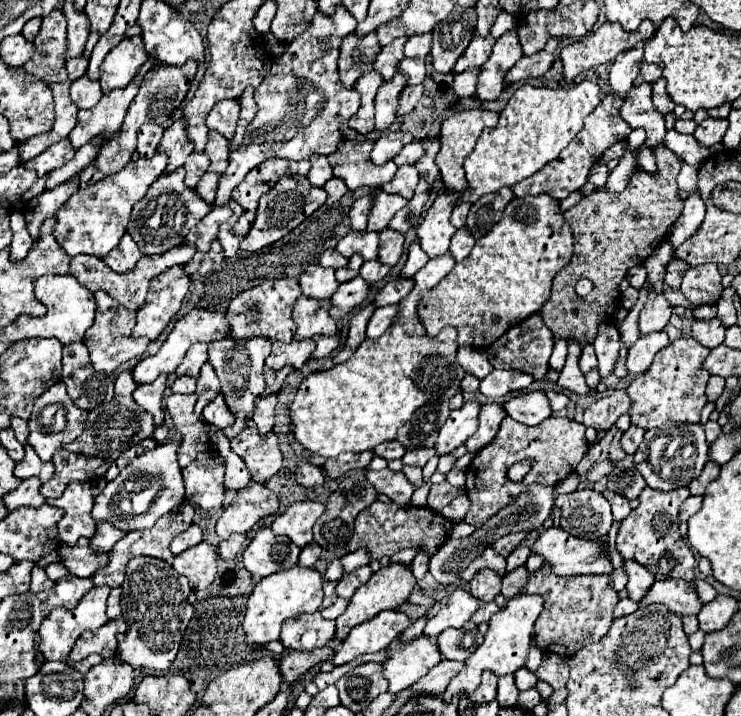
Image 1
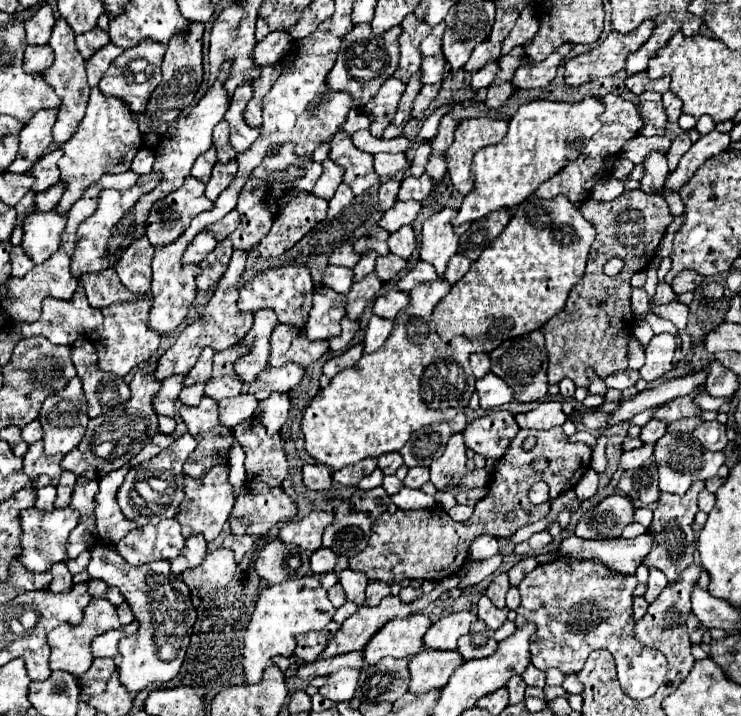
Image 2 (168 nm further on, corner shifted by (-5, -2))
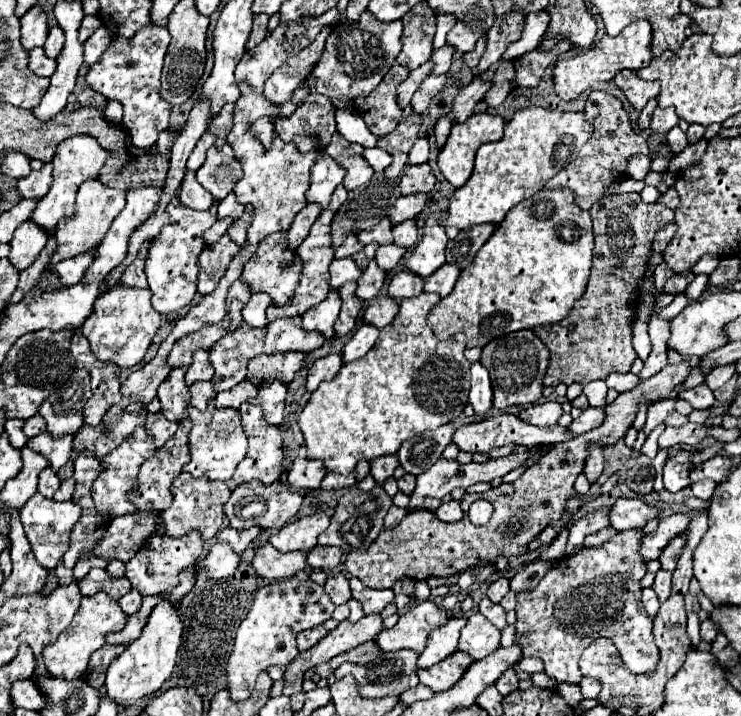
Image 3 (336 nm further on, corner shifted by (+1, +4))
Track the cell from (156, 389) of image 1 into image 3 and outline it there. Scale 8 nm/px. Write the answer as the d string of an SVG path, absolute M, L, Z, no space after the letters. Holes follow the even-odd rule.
M172 368L170 376L158 388L162 414L172 422L180 422L188 418L190 390L184 384L184 374L186 374L186 368Z

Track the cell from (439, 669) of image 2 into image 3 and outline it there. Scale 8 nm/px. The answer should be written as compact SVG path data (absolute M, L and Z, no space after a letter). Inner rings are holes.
M458 650L450 658L438 662L436 666L432 666L428 670L418 670L418 676L420 676L420 682L426 684L428 688L432 688L434 692L444 692L450 686L454 686L454 682L460 682L462 674L466 672L466 666L470 666L470 662L474 662L470 658L470 654Z

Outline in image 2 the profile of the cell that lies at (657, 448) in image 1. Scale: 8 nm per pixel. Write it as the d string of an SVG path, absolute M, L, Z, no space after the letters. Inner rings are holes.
M666 432L654 446L654 460L658 464L660 490L682 496L696 480L708 480L716 476L718 468L724 464L724 452L706 450L692 432Z

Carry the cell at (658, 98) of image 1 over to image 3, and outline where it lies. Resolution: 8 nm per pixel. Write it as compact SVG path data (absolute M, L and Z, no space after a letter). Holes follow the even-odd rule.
M656 108L656 110L654 110L650 128L652 128L656 134L666 136L674 126L678 126L678 116L676 116L674 108Z

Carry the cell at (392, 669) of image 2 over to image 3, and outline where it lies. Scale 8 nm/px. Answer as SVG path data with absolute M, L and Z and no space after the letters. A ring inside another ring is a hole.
M398 650L390 654L380 654L374 662L366 666L354 666L352 674L358 680L364 698L400 696L402 692L418 684L416 660L416 652Z

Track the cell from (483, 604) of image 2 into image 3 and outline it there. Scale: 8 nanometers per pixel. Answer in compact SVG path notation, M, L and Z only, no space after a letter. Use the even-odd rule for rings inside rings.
M484 598L480 602L480 612L498 628L498 630L504 630L506 626L506 610L500 606L500 604L492 604L488 598Z

